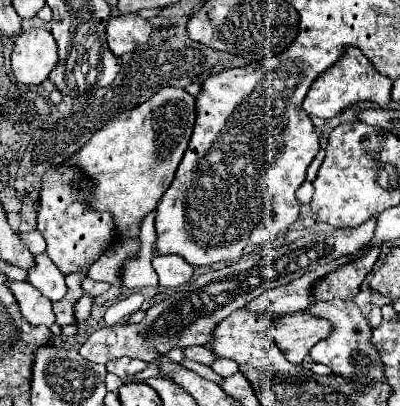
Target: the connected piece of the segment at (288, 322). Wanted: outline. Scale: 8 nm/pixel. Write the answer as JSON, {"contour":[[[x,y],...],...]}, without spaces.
{"contour":[[[294,312],[294,314],[284,314],[270,330],[272,338],[276,340],[278,348],[282,354],[288,358],[292,364],[302,364],[302,360],[308,356],[310,348],[324,340],[326,334],[332,332],[332,324],[324,318],[316,318],[314,314],[304,312]]]}

